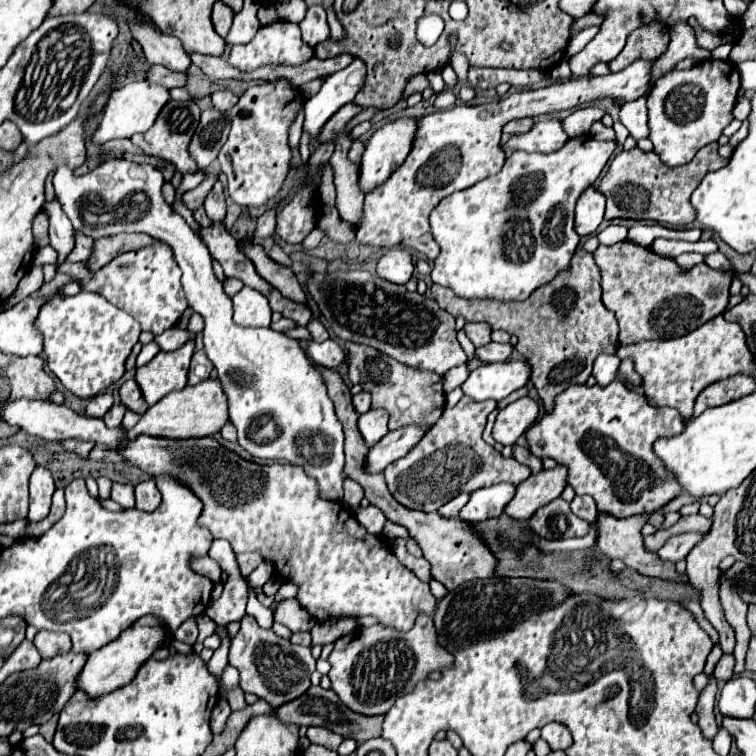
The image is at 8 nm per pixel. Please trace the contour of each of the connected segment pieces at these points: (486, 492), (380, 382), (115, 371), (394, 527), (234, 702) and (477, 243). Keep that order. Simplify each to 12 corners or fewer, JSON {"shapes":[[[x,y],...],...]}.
{"shapes":[[[513,484],[479,488],[459,518],[483,522],[503,512]],[[345,342],[349,380],[389,412],[389,430],[435,424],[441,376]],[[97,292],[41,306],[61,384],[93,398],[125,374],[139,322]],[[387,521],[383,534],[388,540],[408,538],[405,527]],[[241,688],[223,692],[231,710],[243,710],[247,706]],[[615,146],[513,152],[429,216],[433,282],[527,300]]]}

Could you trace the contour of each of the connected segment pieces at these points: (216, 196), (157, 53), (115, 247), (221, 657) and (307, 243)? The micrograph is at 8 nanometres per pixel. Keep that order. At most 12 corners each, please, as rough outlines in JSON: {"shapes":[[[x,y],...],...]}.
{"shapes":[[[221,182],[205,198],[207,216],[213,222],[225,218],[227,204]],[[131,24],[149,64],[187,72],[191,60],[175,36]],[[119,234],[95,242],[89,268],[157,242],[147,234]],[[219,628],[221,646],[215,650],[213,658],[207,662],[209,670],[215,676],[221,676],[229,666],[231,638],[227,628]],[[316,227],[303,241],[306,249],[317,247],[325,232]]]}

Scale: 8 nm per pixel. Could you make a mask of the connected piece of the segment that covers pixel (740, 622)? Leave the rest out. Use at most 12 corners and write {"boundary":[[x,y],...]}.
{"boundary":[[731,582],[719,586],[727,622],[737,634],[735,672],[743,672],[751,630],[747,604],[731,590]]}

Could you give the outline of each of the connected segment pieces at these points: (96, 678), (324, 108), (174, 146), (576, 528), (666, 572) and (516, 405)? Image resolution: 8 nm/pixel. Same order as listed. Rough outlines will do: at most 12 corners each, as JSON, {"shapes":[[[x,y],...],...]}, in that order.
{"shapes":[[[139,618],[89,654],[77,690],[95,700],[129,684],[165,646],[163,622]],[[355,58],[307,100],[303,130],[319,138],[325,122],[355,98],[365,64]],[[169,100],[153,128],[131,136],[145,154],[195,172],[187,144],[199,124],[195,100]],[[563,498],[531,516],[543,538],[585,536],[589,522],[575,516]],[[599,512],[597,548],[647,576],[687,580],[643,546],[649,514]],[[525,396],[499,410],[493,438],[515,444],[537,420],[539,404]]]}

